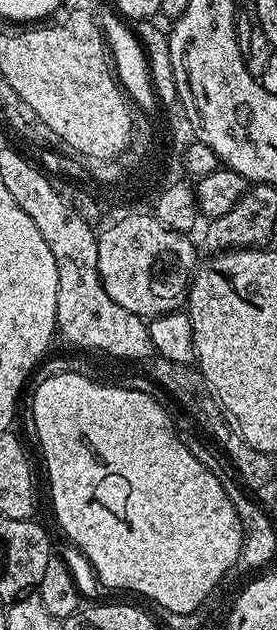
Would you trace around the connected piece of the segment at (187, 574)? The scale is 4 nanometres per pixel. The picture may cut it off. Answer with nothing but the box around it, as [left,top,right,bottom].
[31,371,243,613]

